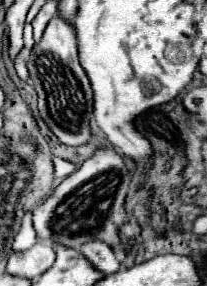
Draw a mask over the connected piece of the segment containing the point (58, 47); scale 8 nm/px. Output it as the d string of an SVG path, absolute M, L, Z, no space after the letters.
M53 18L39 44L31 50L27 58L27 68L35 90L39 96L39 114L57 140L65 146L81 146L91 138L89 120L93 114L93 92L85 70L77 58L77 38L75 30L61 18Z

